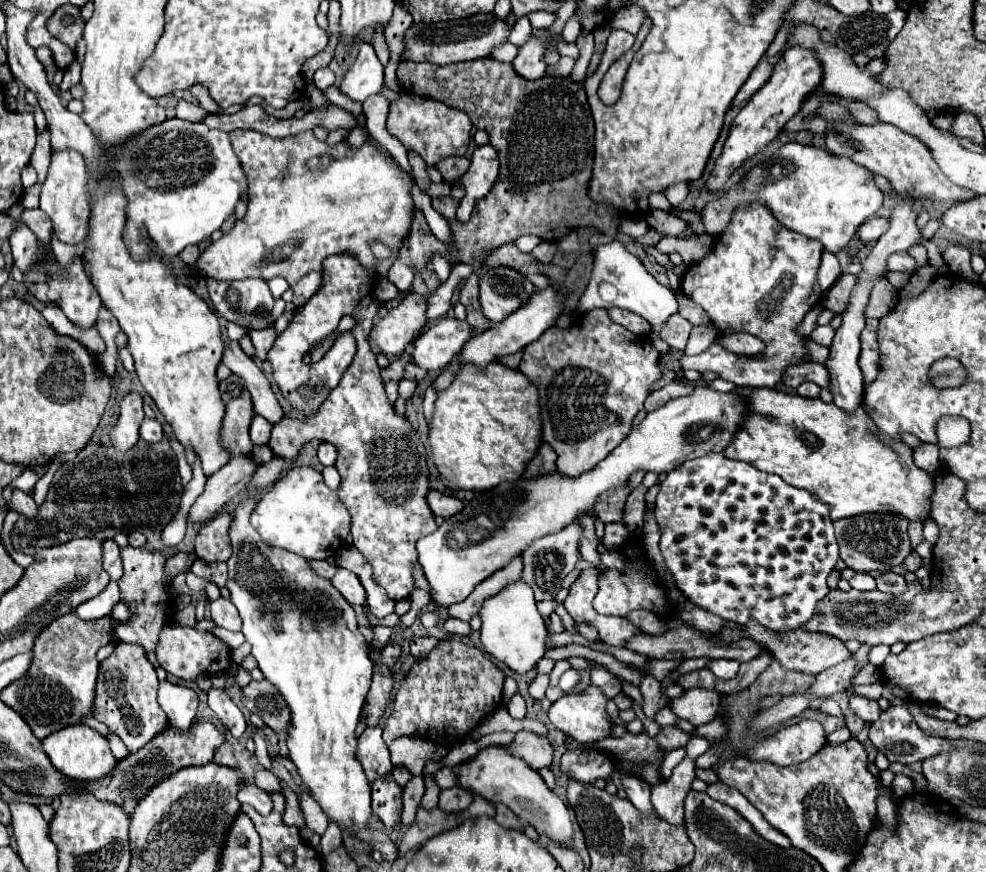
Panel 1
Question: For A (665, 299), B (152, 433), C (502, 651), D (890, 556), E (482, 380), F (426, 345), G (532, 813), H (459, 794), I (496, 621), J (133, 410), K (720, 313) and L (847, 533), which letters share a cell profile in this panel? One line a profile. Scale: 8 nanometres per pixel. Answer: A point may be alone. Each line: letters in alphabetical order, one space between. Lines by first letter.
A
B
C I
D L
E
F
G
H
J
K

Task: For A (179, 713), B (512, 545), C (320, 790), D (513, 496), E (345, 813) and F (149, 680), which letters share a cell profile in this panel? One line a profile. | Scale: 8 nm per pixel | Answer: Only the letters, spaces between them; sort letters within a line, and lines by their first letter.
A
B D
C E
F

